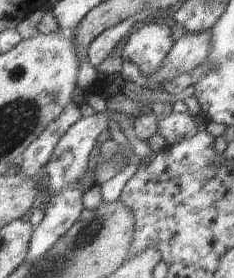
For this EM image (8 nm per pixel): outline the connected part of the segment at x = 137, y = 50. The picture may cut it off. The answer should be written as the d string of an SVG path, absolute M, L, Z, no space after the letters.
M149 22L129 35L124 43L123 57L137 61L140 72L147 77L160 68L173 44L171 24Z

